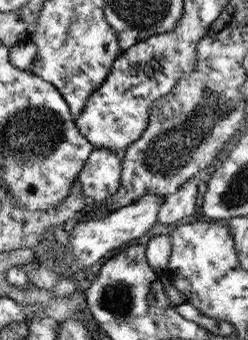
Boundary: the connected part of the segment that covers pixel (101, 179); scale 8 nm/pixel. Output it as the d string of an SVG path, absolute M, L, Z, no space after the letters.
M94 147L77 175L86 199L101 203L117 192L121 185L121 160L114 151Z

